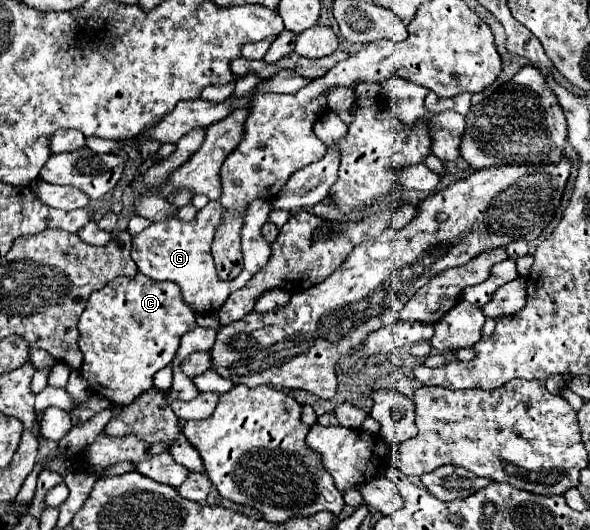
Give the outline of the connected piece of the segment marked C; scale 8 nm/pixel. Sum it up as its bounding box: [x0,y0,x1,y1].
[78,272,196,406]

